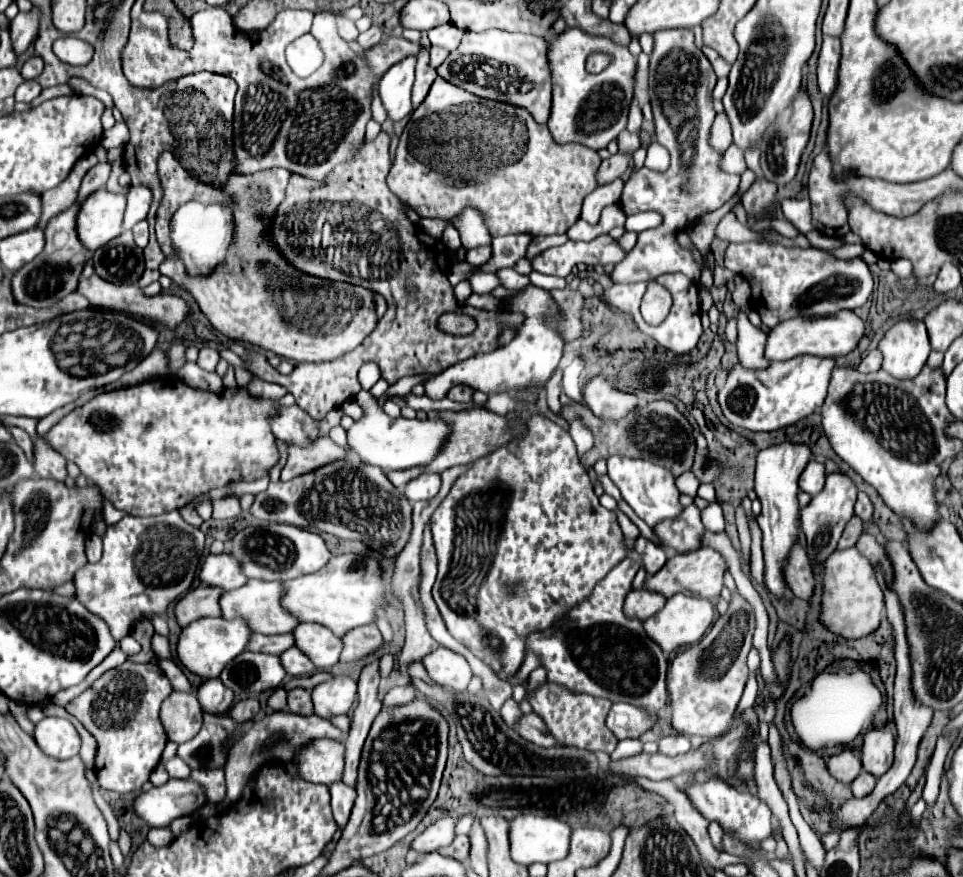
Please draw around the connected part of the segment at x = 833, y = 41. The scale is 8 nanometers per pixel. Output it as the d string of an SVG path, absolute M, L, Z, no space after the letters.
M824 35L822 51L818 57L818 85L822 95L830 97L838 83L838 63L840 63L840 39Z

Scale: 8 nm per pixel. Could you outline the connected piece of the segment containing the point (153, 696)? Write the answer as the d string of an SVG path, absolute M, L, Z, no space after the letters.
M126 661L124 665L106 671L90 689L66 705L66 711L74 715L98 741L94 769L102 789L138 793L142 783L148 781L152 769L160 763L160 755L168 741L158 713L162 701L172 691L172 683L156 661L142 665Z

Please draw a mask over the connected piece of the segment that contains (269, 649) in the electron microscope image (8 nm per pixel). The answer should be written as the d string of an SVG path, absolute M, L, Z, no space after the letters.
M252 633L250 639L248 639L246 649L270 653L270 655L280 655L282 651L286 651L292 645L294 645L294 637L290 633L282 633L282 635L258 635L258 633Z

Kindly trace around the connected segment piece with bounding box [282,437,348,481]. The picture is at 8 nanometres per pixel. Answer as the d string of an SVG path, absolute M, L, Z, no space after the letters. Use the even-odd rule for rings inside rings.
M322 437L318 439L318 443L312 443L306 449L288 447L288 461L282 469L282 481L290 481L292 477L316 471L328 463L336 463L346 457L348 453L338 447L330 437Z

